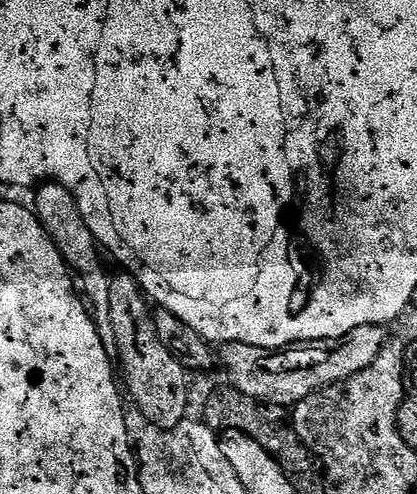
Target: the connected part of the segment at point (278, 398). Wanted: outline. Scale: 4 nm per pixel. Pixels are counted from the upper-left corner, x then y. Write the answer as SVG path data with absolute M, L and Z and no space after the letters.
M378 324L354 328L345 338L330 338L327 342L297 344L283 350L254 348L250 344L223 343L218 362L228 373L227 381L246 396L254 396L275 406L291 408L306 396L344 382L350 376L370 368L378 352L390 341L389 331Z

